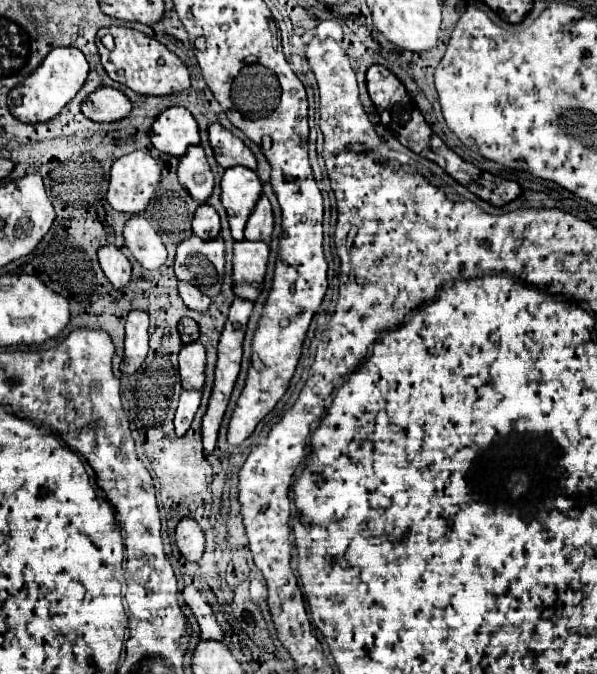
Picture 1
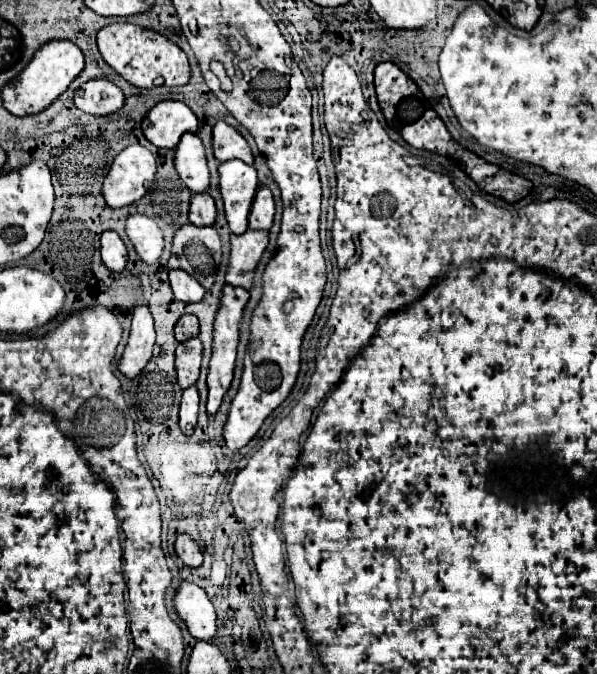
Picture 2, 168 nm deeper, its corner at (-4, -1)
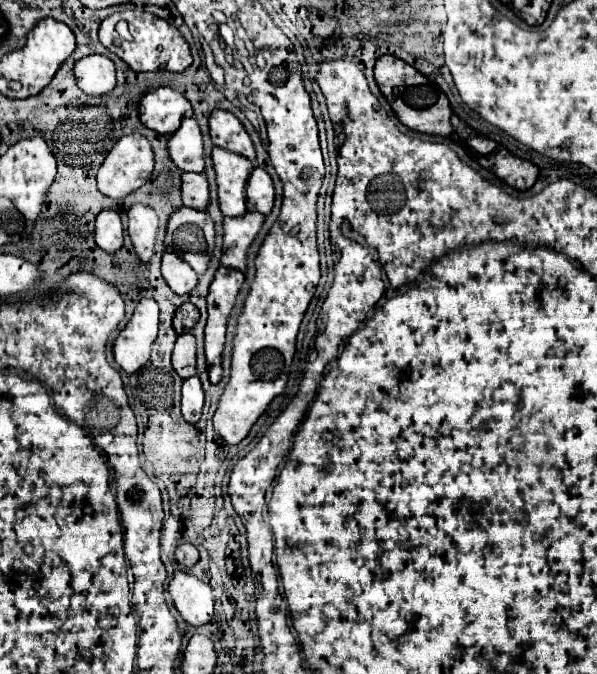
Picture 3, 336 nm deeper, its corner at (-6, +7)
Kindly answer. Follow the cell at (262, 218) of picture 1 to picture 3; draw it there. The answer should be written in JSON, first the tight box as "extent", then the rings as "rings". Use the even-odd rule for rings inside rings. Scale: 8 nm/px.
{"extent":[245,168,273,214],"rings":[[[253,168],[247,180],[247,192],[245,192],[249,212],[261,212],[269,214],[273,208],[273,182],[271,176],[263,168]]]}

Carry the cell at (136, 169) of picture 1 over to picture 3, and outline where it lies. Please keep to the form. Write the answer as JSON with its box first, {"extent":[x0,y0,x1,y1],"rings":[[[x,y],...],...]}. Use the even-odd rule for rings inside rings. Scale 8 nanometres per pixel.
{"extent":[97,132,153,198],"rings":[[[133,132],[123,136],[113,148],[111,152],[105,156],[103,164],[99,166],[97,172],[97,188],[109,196],[109,198],[125,198],[129,196],[133,190],[141,188],[141,184],[145,184],[145,180],[149,178],[149,172],[153,172],[153,150],[151,144],[145,136]]]}

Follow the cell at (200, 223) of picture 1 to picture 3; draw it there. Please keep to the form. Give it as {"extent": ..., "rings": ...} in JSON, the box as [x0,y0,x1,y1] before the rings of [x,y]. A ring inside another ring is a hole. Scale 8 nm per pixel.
{"extent":[181,172,209,208],"rings":[[[183,172],[181,174],[181,196],[183,204],[189,208],[201,208],[209,204],[209,186],[205,174],[193,174],[193,172]]]}

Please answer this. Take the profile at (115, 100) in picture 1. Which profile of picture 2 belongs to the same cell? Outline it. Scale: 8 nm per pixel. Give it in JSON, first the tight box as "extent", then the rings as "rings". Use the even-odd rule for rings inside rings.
{"extent":[75,78,125,116],"rings":[[[105,78],[89,80],[75,92],[75,106],[93,116],[107,116],[123,108],[125,96],[121,88]]]}

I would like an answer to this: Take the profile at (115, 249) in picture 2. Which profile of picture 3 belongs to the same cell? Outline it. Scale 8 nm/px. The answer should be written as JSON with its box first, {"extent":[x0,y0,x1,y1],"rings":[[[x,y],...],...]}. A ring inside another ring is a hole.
{"extent":[95,210,123,252],"rings":[[[101,210],[95,218],[95,242],[105,252],[117,252],[123,246],[121,218],[115,210]]]}

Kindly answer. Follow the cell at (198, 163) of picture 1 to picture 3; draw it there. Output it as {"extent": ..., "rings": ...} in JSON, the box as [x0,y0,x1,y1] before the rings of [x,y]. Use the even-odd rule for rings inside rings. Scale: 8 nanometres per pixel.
{"extent":[167,118,203,172],"rings":[[[183,118],[177,132],[169,136],[167,142],[169,158],[179,170],[185,172],[203,172],[203,140],[201,130],[195,118]]]}

